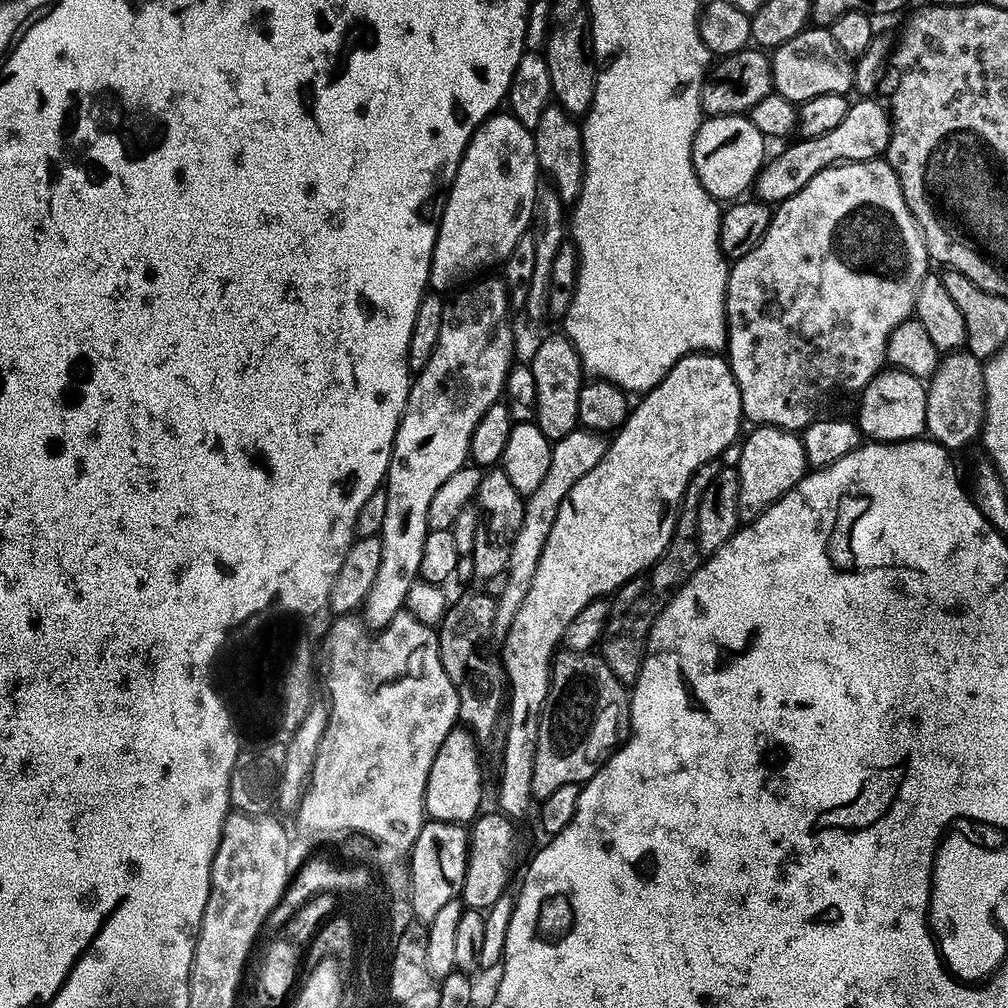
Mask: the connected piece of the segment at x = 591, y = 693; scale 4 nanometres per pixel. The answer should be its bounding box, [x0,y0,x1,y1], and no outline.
[532,651,632,802]

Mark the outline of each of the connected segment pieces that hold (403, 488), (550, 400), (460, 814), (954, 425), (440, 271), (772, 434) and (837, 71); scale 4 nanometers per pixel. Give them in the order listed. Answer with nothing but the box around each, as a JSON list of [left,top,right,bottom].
[[366,278,516,630],[530,335,586,442],[426,726,484,826],[927,350,984,449],[430,114,542,293],[739,426,810,522],[771,26,855,106]]

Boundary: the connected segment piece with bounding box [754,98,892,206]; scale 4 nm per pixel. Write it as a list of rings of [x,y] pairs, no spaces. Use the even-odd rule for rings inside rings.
[[[871,98],[853,103],[838,130],[830,130],[830,134],[813,140],[801,139],[801,144],[790,145],[777,160],[769,159],[756,177],[754,192],[760,195],[757,197],[769,206],[779,206],[802,191],[824,168],[835,168],[837,164],[867,164],[883,157],[892,137],[892,117],[889,109],[878,101]]]

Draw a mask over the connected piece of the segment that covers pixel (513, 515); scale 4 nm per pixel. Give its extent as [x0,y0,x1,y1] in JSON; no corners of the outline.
[470,470,526,580]

